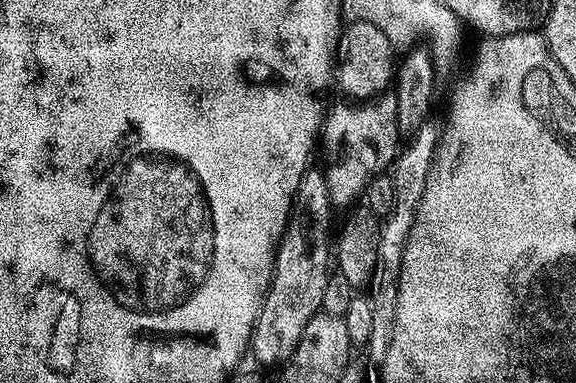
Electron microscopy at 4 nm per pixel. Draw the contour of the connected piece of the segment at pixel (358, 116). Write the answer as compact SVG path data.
M383 91L378 96L366 99L339 99L335 106L326 110L321 130L321 147L327 155L325 172L329 183L329 195L332 206L350 206L367 192L367 185L373 178L386 174L401 149L401 134L397 123L397 99L394 92Z

